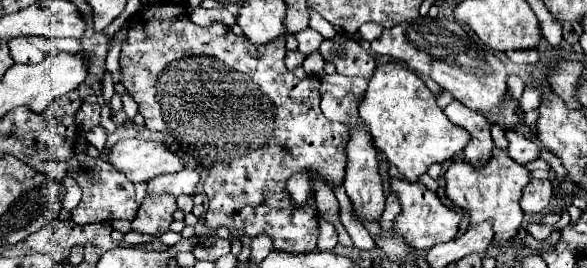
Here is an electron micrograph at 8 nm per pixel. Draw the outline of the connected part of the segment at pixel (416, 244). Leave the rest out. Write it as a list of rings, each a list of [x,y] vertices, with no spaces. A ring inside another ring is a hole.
[[[390,178],[390,188],[398,196],[400,214],[394,218],[392,230],[386,230],[386,236],[400,236],[408,240],[408,244],[416,250],[428,250],[440,242],[448,242],[456,236],[458,224],[462,220],[460,212],[450,210],[440,202],[440,198],[430,192],[422,182],[408,182],[402,178]]]

